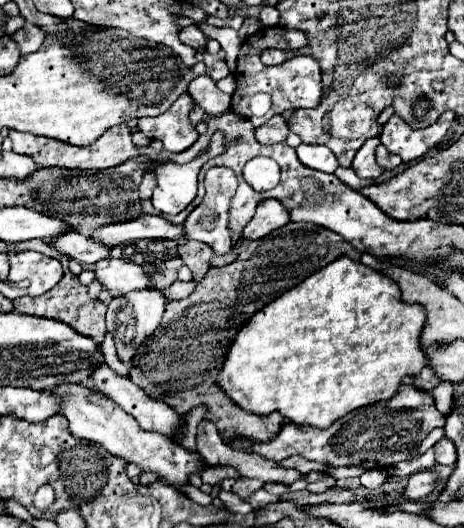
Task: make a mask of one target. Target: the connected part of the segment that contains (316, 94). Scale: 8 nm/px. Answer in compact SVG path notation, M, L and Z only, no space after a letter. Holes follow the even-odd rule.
M258 32L248 36L246 42L240 48L240 56L238 56L238 68L236 68L236 90L232 96L232 110L238 116L248 118L254 126L264 124L268 118L272 118L274 114L282 114L284 110L296 110L296 108L316 108L322 100L322 78L320 78L320 66L314 58L310 56L296 56L286 60L280 66L264 66L260 62L260 50L258 50ZM258 92L266 92L272 96L272 108L268 110L266 116L256 118L252 116L248 102L254 94Z

